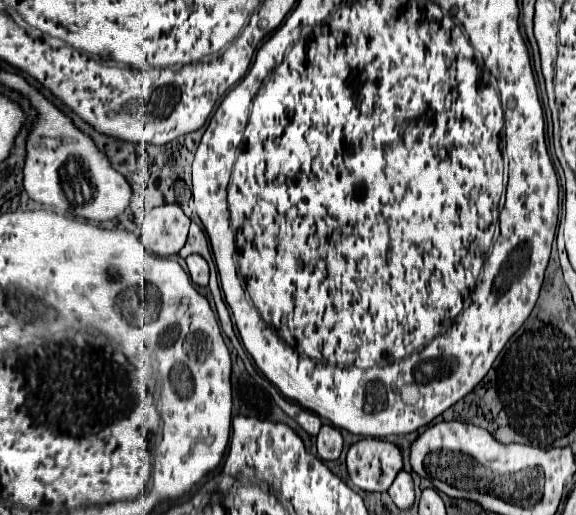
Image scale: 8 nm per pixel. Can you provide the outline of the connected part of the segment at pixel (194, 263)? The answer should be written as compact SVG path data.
M191 254L191 256L185 258L185 262L187 262L187 268L189 268L191 280L193 280L197 286L207 286L207 282L209 282L209 266L207 266L207 262L203 260L203 256Z

